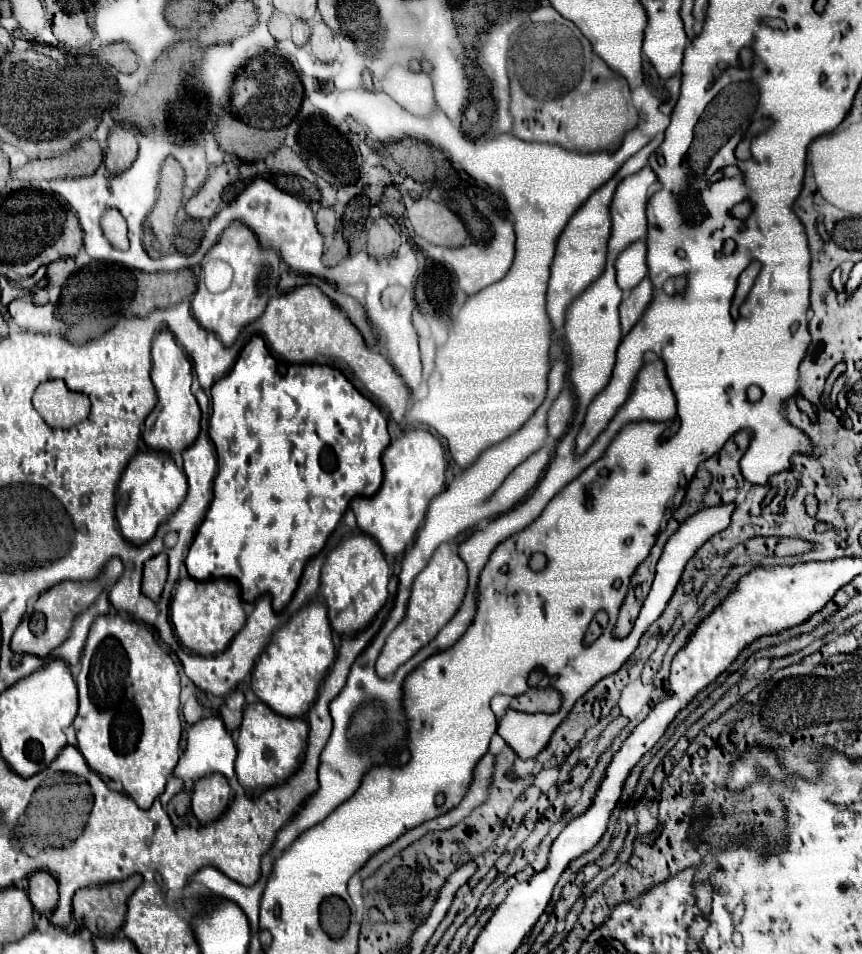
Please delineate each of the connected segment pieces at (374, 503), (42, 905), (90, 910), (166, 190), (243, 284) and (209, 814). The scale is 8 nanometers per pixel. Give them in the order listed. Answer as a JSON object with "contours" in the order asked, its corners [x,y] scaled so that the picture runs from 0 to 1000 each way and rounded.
{"contours":[[[[483,449],[469,453],[464,459],[455,461],[443,478],[445,503],[441,514],[429,520],[413,520],[408,524],[408,535],[413,539],[415,553],[432,562],[448,583],[462,583],[471,577],[471,570],[483,562],[487,553],[497,526],[513,516],[517,482],[510,461],[497,451]]],[[[44,912],[35,916],[32,925],[35,925],[32,939],[39,952],[49,958],[58,958],[67,945],[67,927],[63,918],[53,912]]],[[[155,916],[153,920],[139,925],[125,925],[116,929],[102,929],[86,937],[84,954],[86,962],[95,964],[111,981],[130,981],[144,966],[146,945],[153,935],[165,927],[165,918]]],[[[193,166],[186,178],[186,203],[181,216],[176,218],[167,235],[167,260],[176,270],[183,270],[200,260],[200,252],[204,245],[202,229],[213,208],[211,197],[211,174],[202,166]]],[[[269,233],[260,243],[258,249],[244,260],[239,266],[241,273],[260,273],[271,283],[271,294],[265,304],[255,308],[241,306],[237,300],[237,294],[232,289],[230,304],[223,312],[223,329],[230,335],[230,340],[258,356],[260,363],[269,363],[278,346],[295,338],[309,323],[309,317],[320,308],[320,298],[325,291],[325,266],[318,260],[306,260],[299,252],[299,247],[281,233]]],[[[248,809],[248,811],[234,813],[225,822],[223,849],[234,864],[241,864],[251,860],[260,851],[260,847],[265,847],[267,836],[269,836],[269,828],[265,818],[253,809]]]]}

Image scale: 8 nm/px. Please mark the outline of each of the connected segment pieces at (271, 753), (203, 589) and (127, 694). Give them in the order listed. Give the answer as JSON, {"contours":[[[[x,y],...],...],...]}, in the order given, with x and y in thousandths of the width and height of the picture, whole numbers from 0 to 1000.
{"contours":[[[[295,736],[283,742],[281,761],[277,763],[274,784],[274,811],[283,826],[295,828],[297,826],[313,826],[318,822],[332,820],[350,801],[353,786],[355,786],[355,774],[357,774],[357,759],[350,753],[332,753],[316,742],[311,742],[306,736]]],[[[209,604],[197,635],[197,650],[209,675],[216,681],[234,688],[253,686],[267,675],[267,671],[281,660],[285,652],[278,616],[267,606],[232,610],[223,604]]],[[[125,642],[111,646],[104,656],[88,717],[93,734],[93,742],[86,755],[90,786],[107,807],[130,818],[139,818],[144,830],[160,843],[160,847],[172,849],[176,841],[190,830],[193,818],[209,797],[211,755],[206,696],[200,692],[197,683],[186,677],[176,658],[139,642]]]]}

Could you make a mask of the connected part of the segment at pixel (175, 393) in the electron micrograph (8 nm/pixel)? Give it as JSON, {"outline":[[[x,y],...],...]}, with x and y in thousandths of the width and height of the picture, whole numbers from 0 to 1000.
{"outline":[[[188,344],[176,358],[176,403],[181,407],[181,426],[167,442],[167,463],[172,470],[188,474],[204,474],[218,470],[232,453],[232,426],[220,409],[225,398],[225,386],[211,363],[204,358],[195,344]]]}

